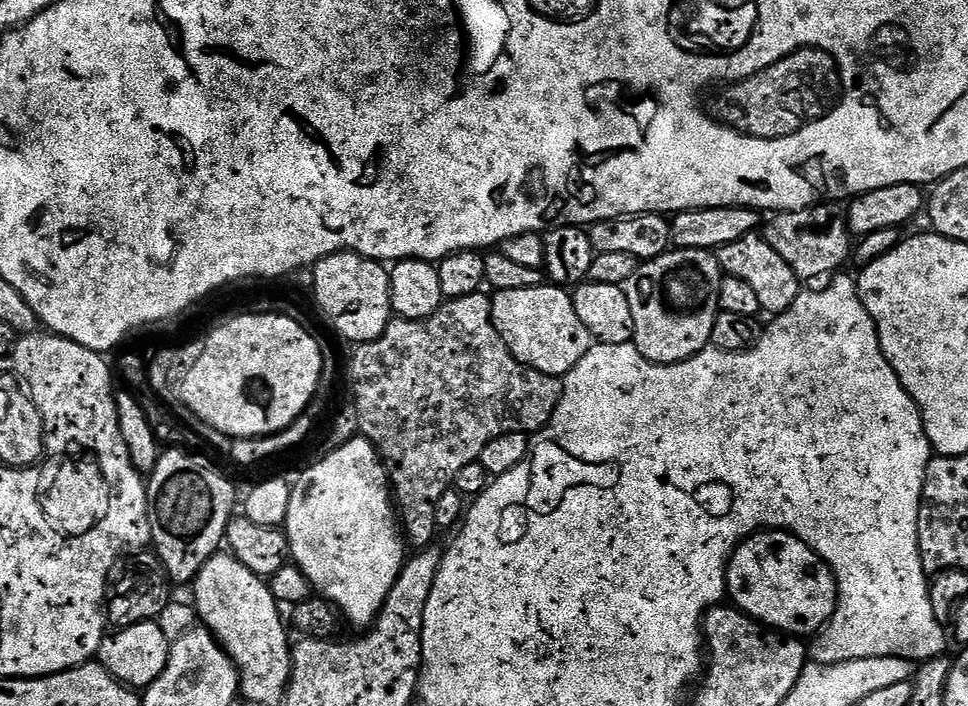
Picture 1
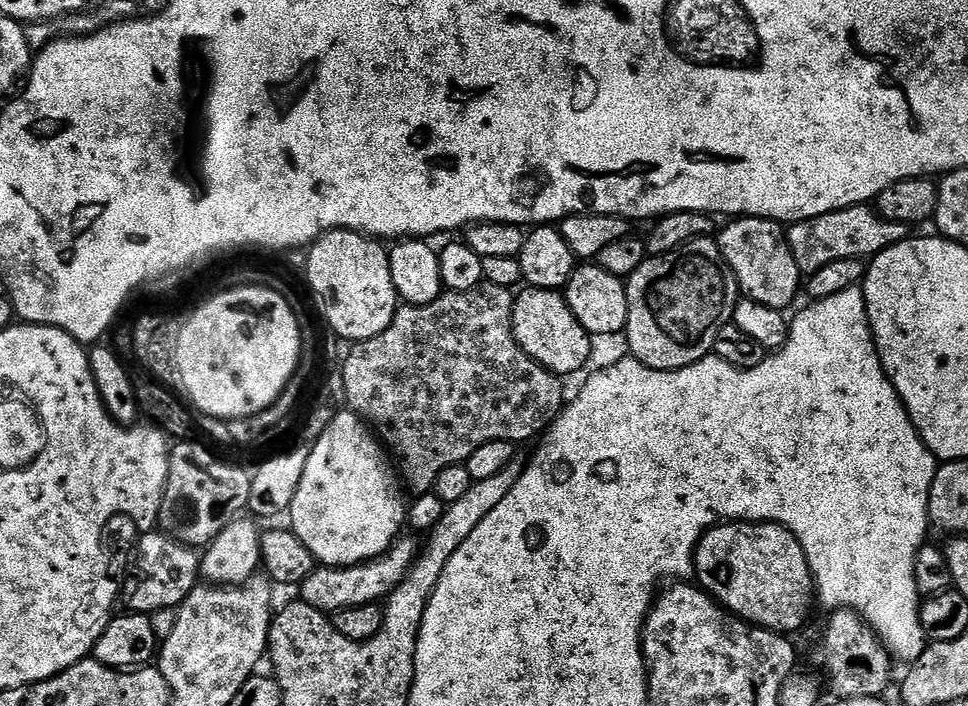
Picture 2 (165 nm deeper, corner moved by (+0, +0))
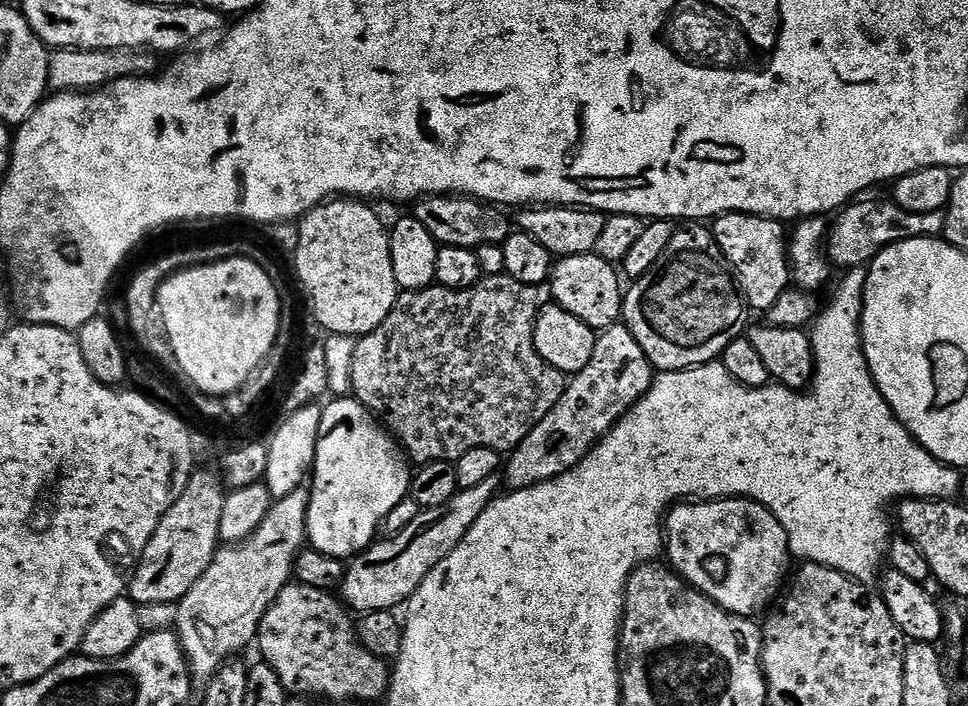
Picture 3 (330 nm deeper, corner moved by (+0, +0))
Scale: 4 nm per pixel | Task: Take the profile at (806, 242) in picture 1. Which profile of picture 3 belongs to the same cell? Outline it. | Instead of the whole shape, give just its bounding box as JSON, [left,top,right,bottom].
[826,200,944,270]

